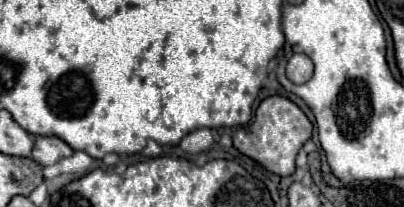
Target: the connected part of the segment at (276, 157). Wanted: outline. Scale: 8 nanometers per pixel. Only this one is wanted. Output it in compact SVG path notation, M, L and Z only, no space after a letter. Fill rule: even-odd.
M269 96L259 104L253 122L245 128L235 130L233 146L241 154L261 164L265 170L277 176L291 176L295 172L295 156L301 150L301 146L311 138L311 132L313 126L297 104L283 96Z

